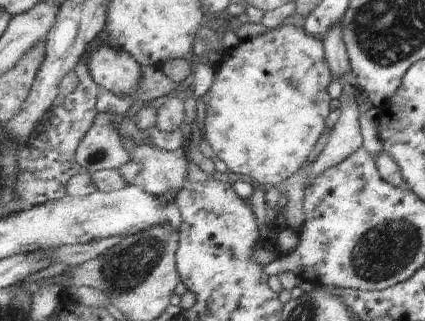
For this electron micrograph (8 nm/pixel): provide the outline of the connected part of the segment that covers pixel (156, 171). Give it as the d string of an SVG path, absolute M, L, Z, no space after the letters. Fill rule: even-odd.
M136 143L132 160L143 167L138 185L155 197L161 198L189 183L189 158L185 151L167 151L151 143Z

